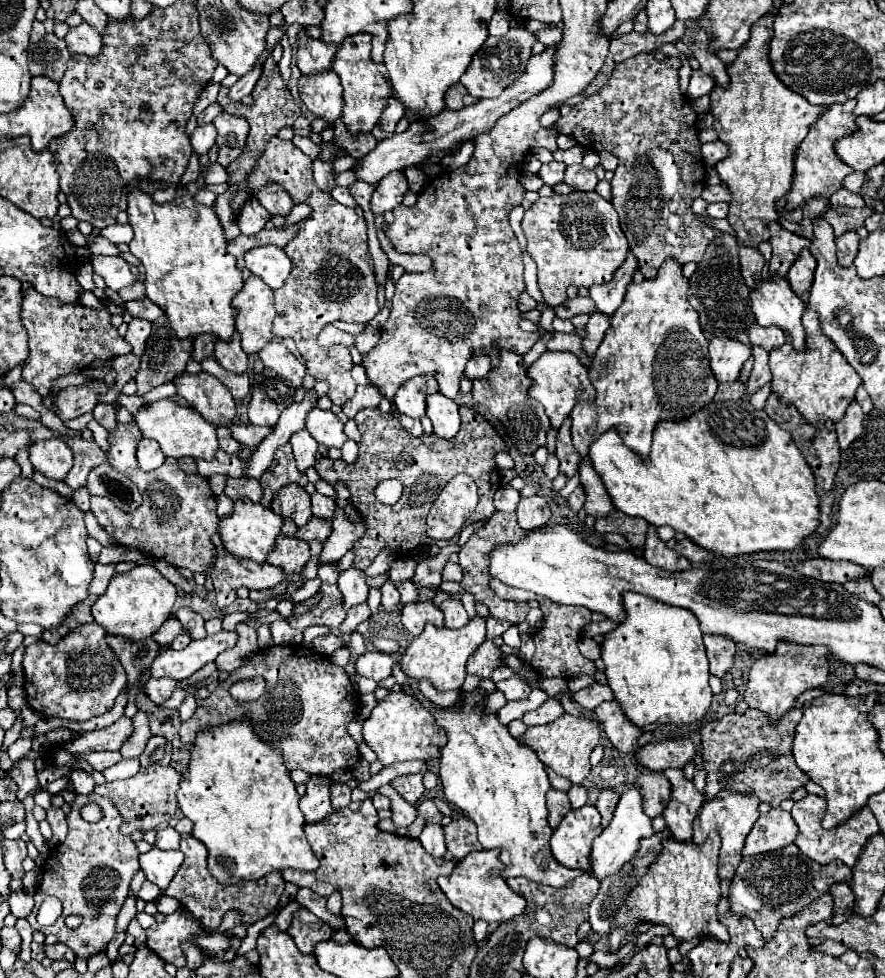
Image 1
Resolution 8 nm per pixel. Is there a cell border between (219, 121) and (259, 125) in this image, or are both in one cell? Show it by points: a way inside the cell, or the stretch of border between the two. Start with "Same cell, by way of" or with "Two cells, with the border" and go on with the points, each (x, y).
Two cells, with the border (226, 168), (242, 155), (250, 131), (249, 122), (245, 118), (228, 114)

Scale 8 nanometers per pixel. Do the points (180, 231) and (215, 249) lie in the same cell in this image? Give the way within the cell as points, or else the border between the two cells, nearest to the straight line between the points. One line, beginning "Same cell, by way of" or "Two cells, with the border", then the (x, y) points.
Same cell, by way of (197, 241)

